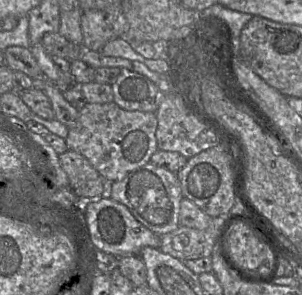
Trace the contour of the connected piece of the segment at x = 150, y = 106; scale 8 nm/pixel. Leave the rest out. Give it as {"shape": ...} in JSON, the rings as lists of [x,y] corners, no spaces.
{"shape":[[[121,68],[121,73],[111,85],[114,102],[127,111],[155,113],[165,94],[147,77]]]}

